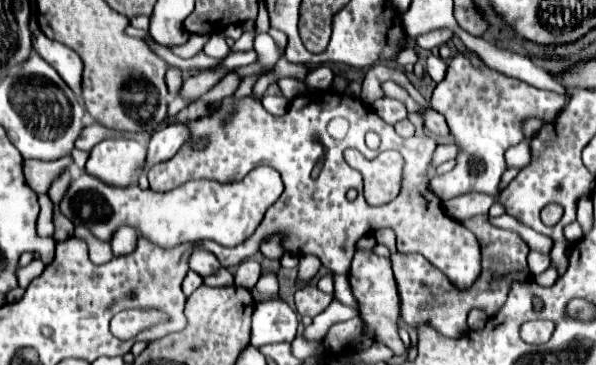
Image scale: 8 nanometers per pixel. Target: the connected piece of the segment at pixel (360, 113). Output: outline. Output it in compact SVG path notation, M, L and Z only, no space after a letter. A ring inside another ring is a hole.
M313 90L313 92L305 92L299 98L295 98L287 110L287 114L283 116L271 116L259 100L255 98L235 98L235 96L227 96L223 98L221 106L215 108L213 112L209 112L203 118L197 120L189 120L185 122L187 130L189 130L189 138L187 142L179 148L177 156L173 156L169 162L161 164L161 166L153 166L153 170L149 170L149 186L153 192L171 192L179 186L183 186L185 182L193 180L193 178L209 178L209 180L217 180L217 182L237 182L243 176L247 176L249 170L253 170L259 164L267 164L271 168L275 168L277 172L281 172L283 176L283 184L285 190L279 196L279 200L265 212L265 218L261 220L261 224L257 226L257 230L253 232L253 236L249 236L245 242L241 242L235 248L223 248L221 244L213 242L213 240L203 240L199 242L201 248L213 252L217 256L217 260L221 262L221 266L229 268L229 266L237 266L243 260L251 258L255 252L259 252L259 244L265 236L275 234L275 232L283 232L285 240L283 246L287 252L303 256L303 254L313 254L321 260L321 264L325 268L329 268L335 274L347 274L349 272L349 264L355 252L355 242L365 236L371 234L379 228L391 228L397 234L397 250L401 254L421 254L425 256L435 268L439 268L449 282L457 288L457 290L469 290L479 274L481 274L481 248L474 234L469 232L469 228L465 228L461 222L451 220L449 216L445 216L443 212L443 202L441 198L433 192L431 188L431 180L433 180L433 170L431 170L431 156L435 152L435 140L429 136L417 138L401 138L397 132L389 132L389 124L383 122L369 104L345 96L341 92L331 92L331 90ZM343 116L349 122L349 132L343 140L335 140L329 132L327 132L327 124L331 118ZM367 132L375 132L381 136L381 146L379 152L383 150L399 150L405 158L405 180L403 180L403 188L401 194L383 206L369 206L363 198L363 182L361 182L361 174L357 170L353 170L345 158L343 158L343 150L345 148L359 148L361 152L371 152L365 146L365 134ZM313 136L319 136L319 142L313 140ZM197 140L205 140L205 144L201 148L193 148L193 144ZM319 158L325 158L325 164L321 168L321 172L317 176L313 176L313 168L315 162ZM355 188L359 192L357 200L349 202L345 198L347 190Z

